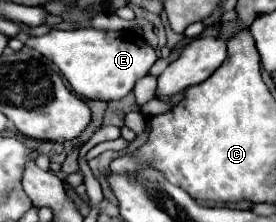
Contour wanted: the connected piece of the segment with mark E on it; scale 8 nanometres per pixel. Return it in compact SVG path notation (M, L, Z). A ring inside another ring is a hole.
M96 28L78 30L52 30L38 38L28 38L24 42L28 48L40 52L52 60L64 78L70 82L72 90L88 100L120 100L132 92L138 78L146 76L156 62L156 52L144 44L142 36L130 30L106 32Z

